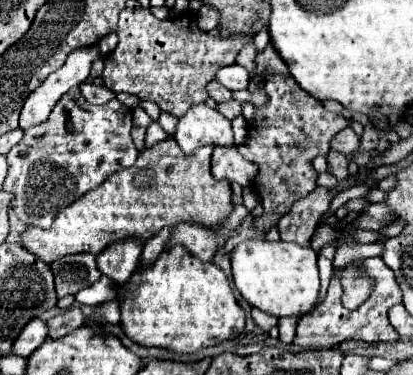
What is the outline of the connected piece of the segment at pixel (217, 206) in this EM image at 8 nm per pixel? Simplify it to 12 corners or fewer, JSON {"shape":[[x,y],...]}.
{"shape":[[174,139],[62,209],[22,245],[52,263],[162,227],[220,225],[212,149]]}

